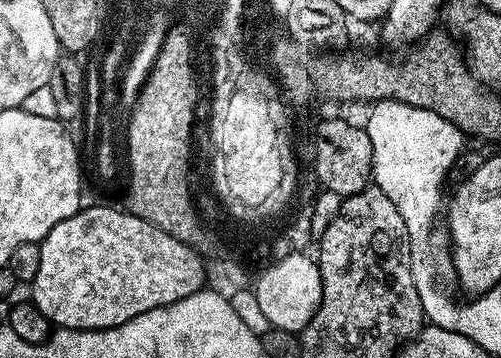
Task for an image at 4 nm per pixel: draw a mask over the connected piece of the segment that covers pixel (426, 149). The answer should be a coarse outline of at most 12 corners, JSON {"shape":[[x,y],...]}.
{"shape":[[377,103],[372,182],[404,216],[422,312],[460,308],[438,283],[442,181],[464,135],[444,116]]}

